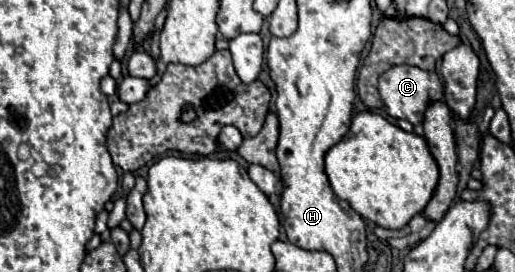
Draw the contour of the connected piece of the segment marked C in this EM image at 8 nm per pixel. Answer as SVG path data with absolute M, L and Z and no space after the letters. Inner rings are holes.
M397 65L397 67L391 67L389 71L385 71L379 77L379 93L381 93L381 99L385 103L387 113L391 117L407 119L413 125L423 123L425 111L431 103L443 101L443 85L441 85L441 79L437 77L437 73L423 71L423 69L411 67L411 65Z

